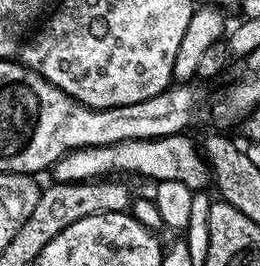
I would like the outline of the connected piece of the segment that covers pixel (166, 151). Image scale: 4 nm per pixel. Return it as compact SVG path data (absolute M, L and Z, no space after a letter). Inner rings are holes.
M187 133L171 134L150 140L126 140L116 146L88 146L85 150L71 150L51 167L51 177L58 182L87 182L99 179L107 170L125 170L128 174L141 174L153 183L178 180L193 191L207 191L210 171L201 147L188 139Z

